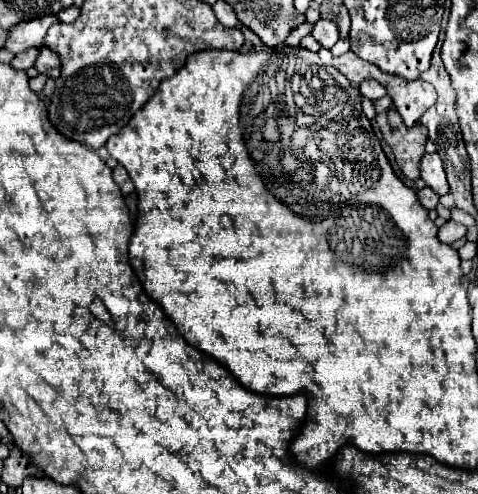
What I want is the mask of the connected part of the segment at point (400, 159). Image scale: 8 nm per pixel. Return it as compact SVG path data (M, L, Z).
M389 109L387 113L377 113L375 121L383 133L383 139L391 147L401 173L411 181L419 179L419 161L425 153L427 141L425 125L417 123L413 127L407 127L395 109Z

